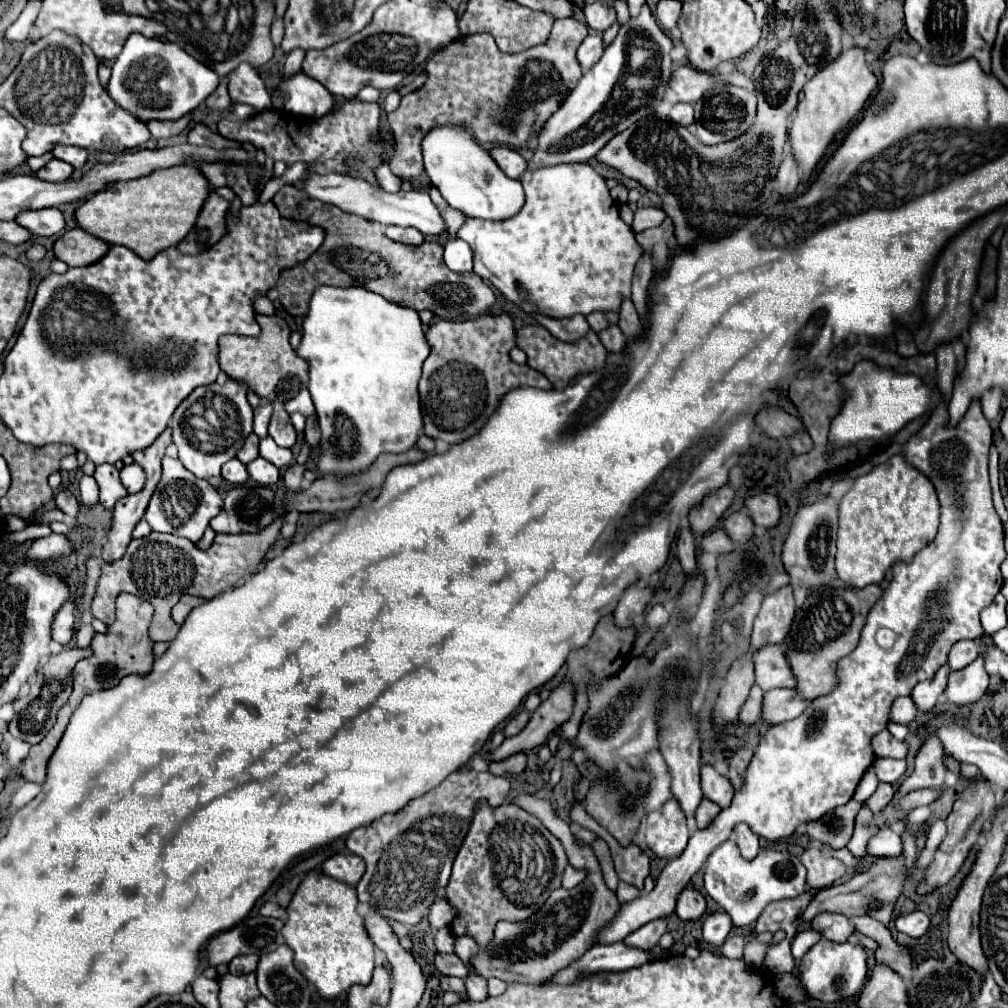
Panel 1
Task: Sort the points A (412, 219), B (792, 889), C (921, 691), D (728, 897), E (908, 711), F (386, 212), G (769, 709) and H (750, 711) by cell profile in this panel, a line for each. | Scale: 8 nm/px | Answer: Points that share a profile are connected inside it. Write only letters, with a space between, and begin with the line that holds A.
A F
B D
C
E
G
H

